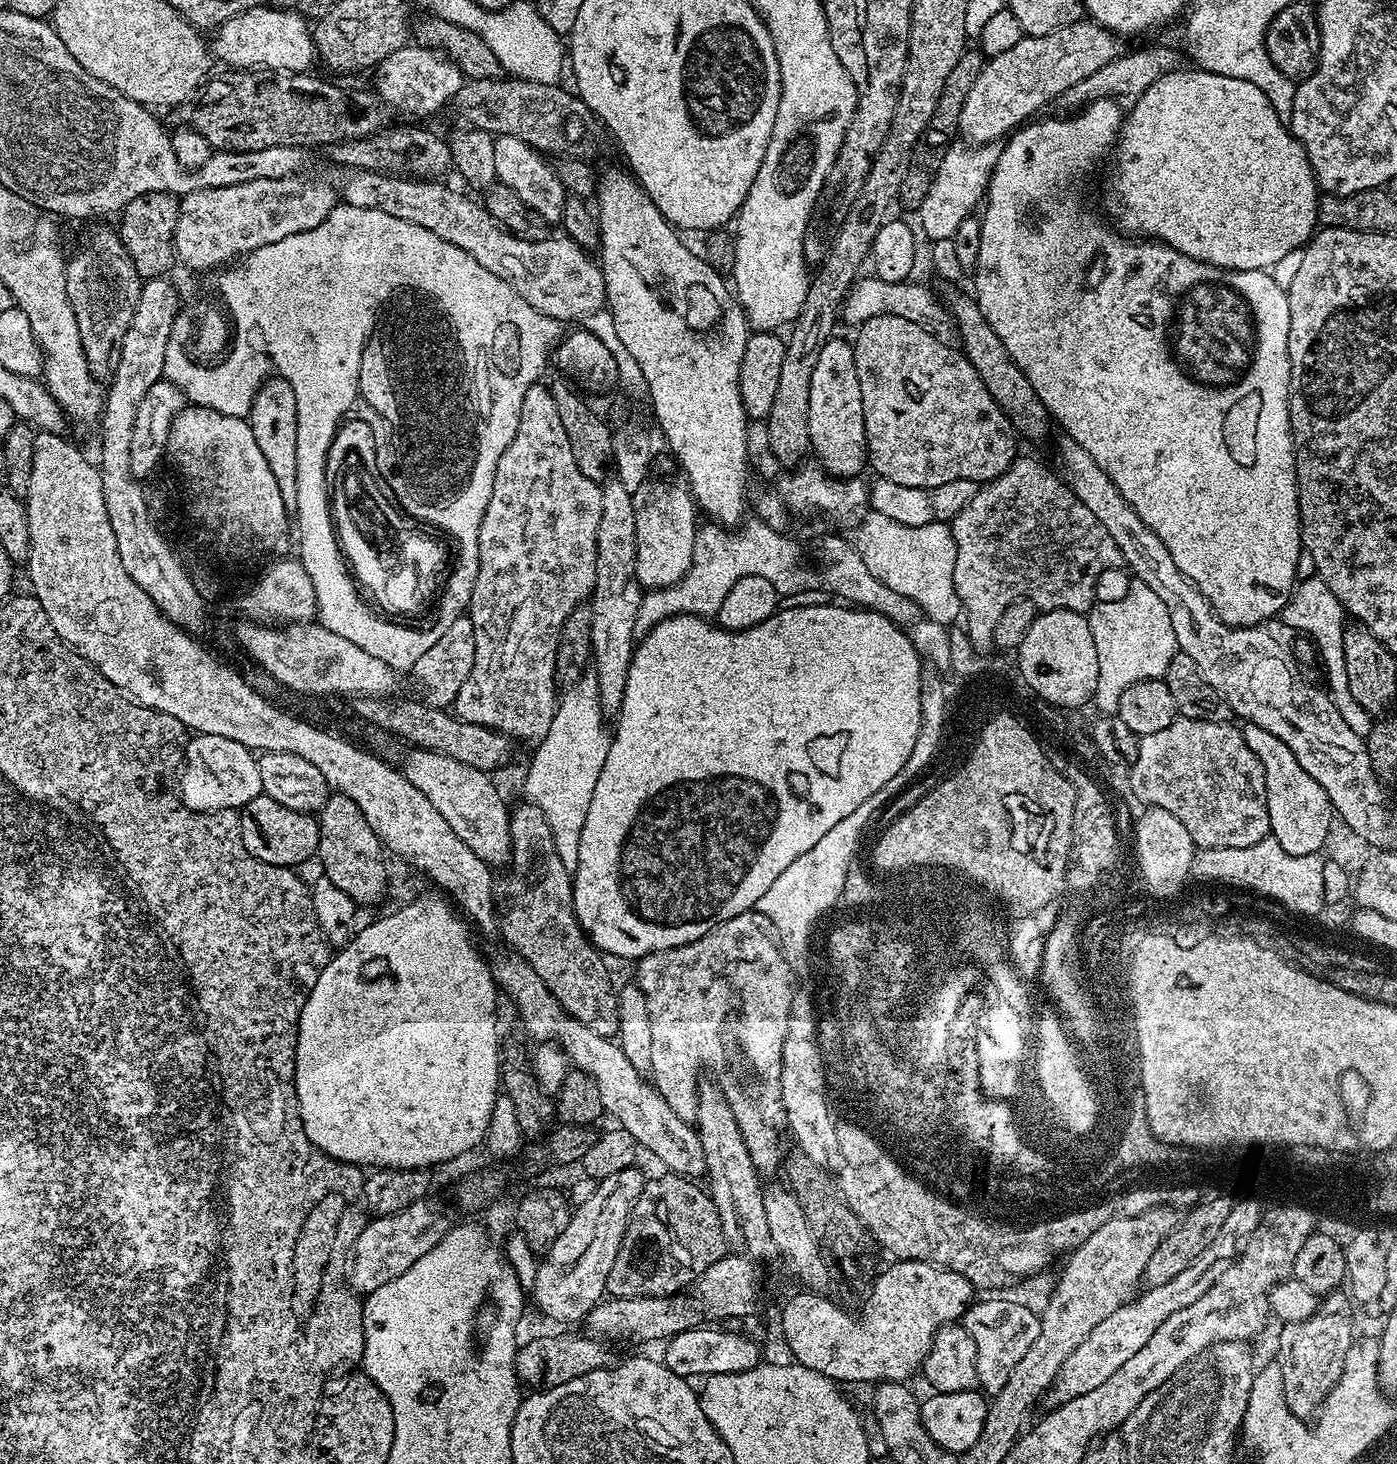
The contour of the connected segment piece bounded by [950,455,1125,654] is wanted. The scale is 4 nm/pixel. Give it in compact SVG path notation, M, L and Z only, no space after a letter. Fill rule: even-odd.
M1023 456L1013 460L998 478L980 486L961 512L950 521L957 547L954 590L962 606L962 627L977 651L985 654L993 651L994 626L1010 602L1029 600L1045 612L1065 608L1084 614L1095 601L1094 582L1098 582L1098 574L1102 574L1102 570L1125 567L1118 546L1114 546L1114 538L1110 538L1110 530L1106 530L1106 526L1102 526L1102 522L1098 522L1086 506L1082 506L1057 473L1055 476L1046 465Z

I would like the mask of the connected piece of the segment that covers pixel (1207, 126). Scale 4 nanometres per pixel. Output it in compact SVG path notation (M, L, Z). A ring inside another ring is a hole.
M1184 66L1158 78L1154 86L1150 86L1142 95L1135 97L1133 104L1136 105L1132 109L1127 109L1114 149L1116 177L1112 180L1112 188L1116 191L1116 205L1113 206L1112 212L1116 215L1115 223L1121 233L1132 238L1151 238L1159 243L1168 244L1174 250L1200 261L1201 264L1227 268L1229 272L1271 269L1271 264L1282 263L1295 248L1303 249L1312 239L1318 228L1316 207L1320 204L1320 196L1308 155L1292 135L1289 125L1282 123L1278 114L1274 114L1270 98L1266 98L1266 94L1262 94L1262 90L1254 86L1254 82L1242 82L1242 78L1226 78L1222 74L1210 74L1192 66Z

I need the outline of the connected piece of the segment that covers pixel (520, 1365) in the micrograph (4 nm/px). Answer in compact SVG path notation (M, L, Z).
M591 1334L584 1336L540 1336L537 1340L528 1340L516 1350L516 1379L528 1390L543 1390L562 1386L562 1382L574 1382L582 1374L594 1370L611 1368L617 1363L618 1356L611 1352L603 1339Z

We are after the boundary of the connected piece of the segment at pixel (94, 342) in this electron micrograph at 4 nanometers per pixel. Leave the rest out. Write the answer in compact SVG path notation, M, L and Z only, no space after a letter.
M100 228L76 252L66 264L66 294L74 306L74 319L78 322L78 338L82 338L82 350L86 354L86 362L90 366L92 376L101 382L111 381L114 370L118 366L118 358L122 350L122 338L126 330L130 330L130 318L134 318L134 310L140 301L142 278L138 270L134 270L134 262L130 262L130 254L126 254L126 246L120 241L119 231Z

